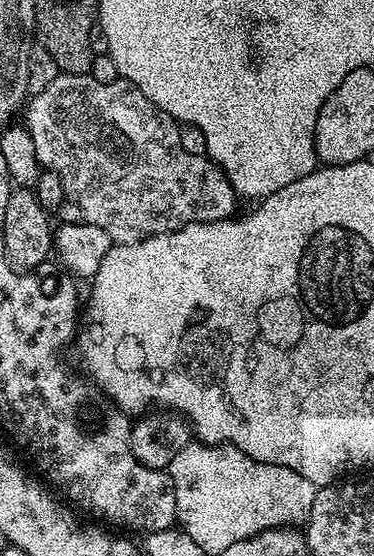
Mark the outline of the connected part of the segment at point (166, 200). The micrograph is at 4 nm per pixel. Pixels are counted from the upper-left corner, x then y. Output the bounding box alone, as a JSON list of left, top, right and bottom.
[26,73,238,244]

